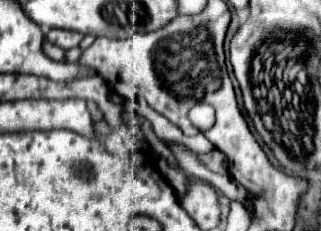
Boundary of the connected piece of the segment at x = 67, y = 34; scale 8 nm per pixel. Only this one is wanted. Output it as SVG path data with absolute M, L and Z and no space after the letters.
M51 29L51 31L47 33L47 41L53 43L53 45L57 45L57 47L61 47L61 49L65 49L65 51L77 47L81 39L83 39L83 35L81 35L81 33L75 33L75 31Z

